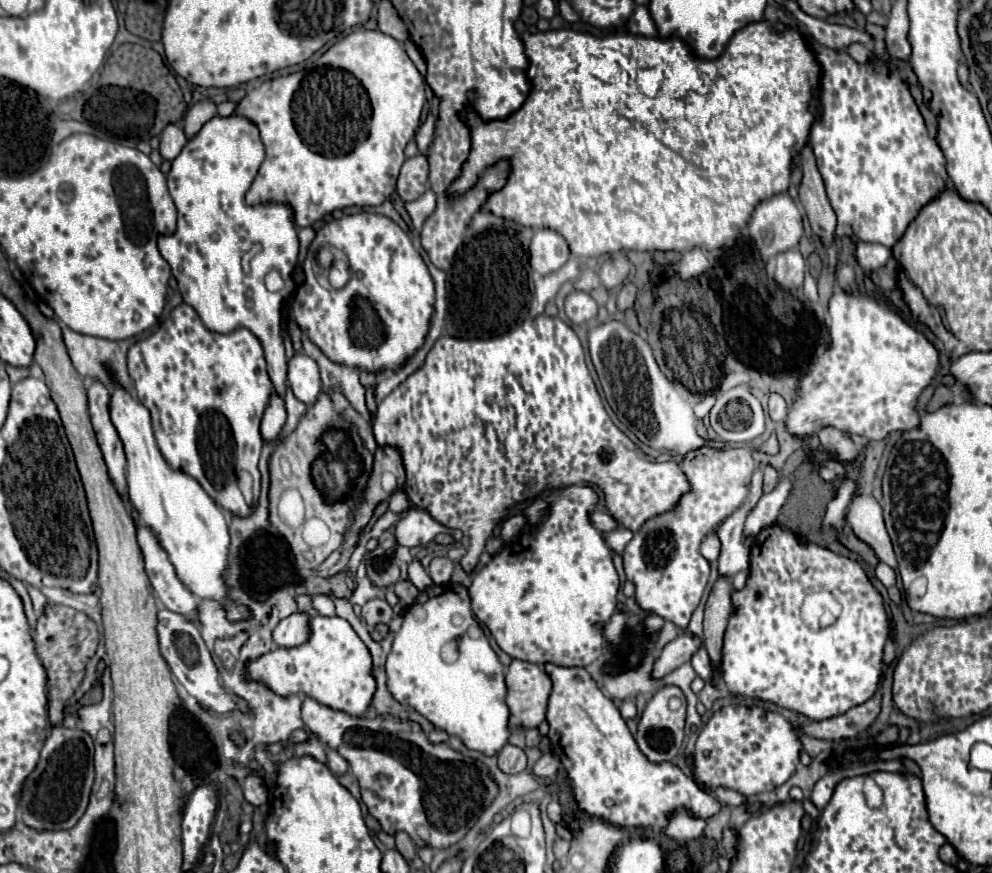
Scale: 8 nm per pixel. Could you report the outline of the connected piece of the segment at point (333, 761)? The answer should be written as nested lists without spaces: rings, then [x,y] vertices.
[[[327,748],[327,766],[331,768],[331,772],[335,772],[335,776],[343,776],[349,770],[349,764],[345,758],[341,758],[335,750]]]

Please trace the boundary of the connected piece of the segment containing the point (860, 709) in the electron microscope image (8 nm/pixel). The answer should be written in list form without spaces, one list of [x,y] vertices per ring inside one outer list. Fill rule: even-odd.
[[[881,686],[877,688],[875,696],[869,698],[865,704],[851,708],[849,712],[829,718],[829,720],[819,720],[819,722],[803,722],[799,726],[801,734],[821,738],[821,740],[841,740],[841,738],[853,738],[859,732],[865,732],[877,718],[879,714],[879,704],[881,704]]]

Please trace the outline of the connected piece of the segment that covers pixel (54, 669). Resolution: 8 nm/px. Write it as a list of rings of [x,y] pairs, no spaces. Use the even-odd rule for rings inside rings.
[[[47,604],[45,616],[37,620],[37,632],[35,632],[35,644],[37,644],[37,656],[47,672],[47,702],[49,702],[49,720],[53,726],[61,724],[63,720],[63,704],[77,686],[81,684],[81,674],[91,660],[91,656],[97,650],[99,644],[99,632],[91,618],[87,618],[83,612],[77,612],[69,606],[61,604]]]

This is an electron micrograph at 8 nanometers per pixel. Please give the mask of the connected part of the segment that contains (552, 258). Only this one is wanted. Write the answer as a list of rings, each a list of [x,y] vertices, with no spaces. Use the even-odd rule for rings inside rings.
[[[543,228],[537,230],[529,246],[529,264],[539,274],[551,274],[569,260],[569,246],[561,234]]]

